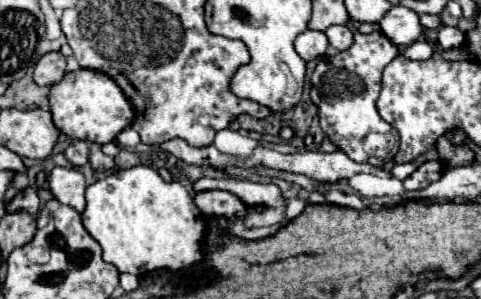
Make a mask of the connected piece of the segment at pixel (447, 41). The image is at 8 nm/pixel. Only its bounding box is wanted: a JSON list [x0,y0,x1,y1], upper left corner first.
[439,27,465,49]

